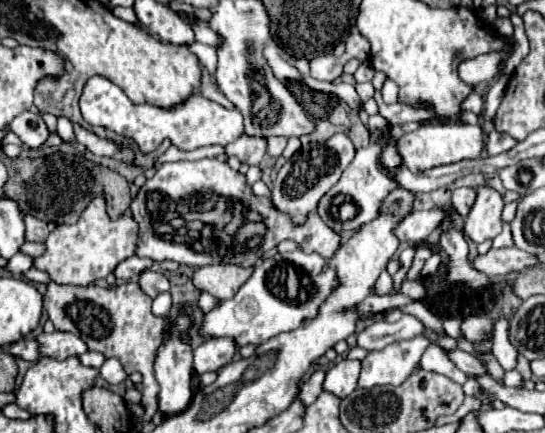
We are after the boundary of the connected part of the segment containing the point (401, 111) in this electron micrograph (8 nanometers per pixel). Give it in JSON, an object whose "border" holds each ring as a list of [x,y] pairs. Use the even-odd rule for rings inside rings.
{"border":[[[375,90],[374,100],[377,103],[379,113],[390,121],[390,124],[403,124],[409,122],[421,122],[436,118],[436,114],[424,108],[415,109],[400,103],[387,105],[381,98],[381,91]]]}

